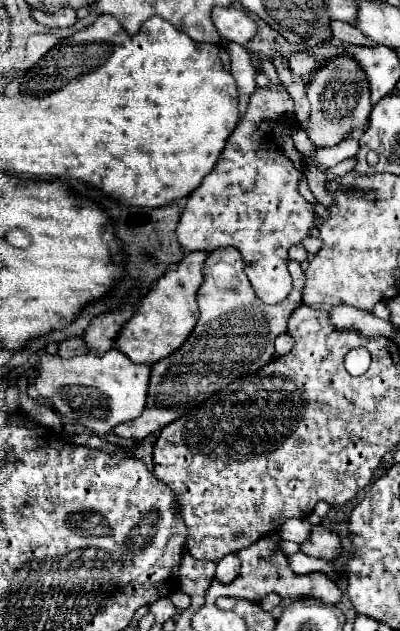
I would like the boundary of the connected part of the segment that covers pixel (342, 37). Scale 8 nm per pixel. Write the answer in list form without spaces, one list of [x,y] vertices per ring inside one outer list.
[[[334,20],[330,22],[330,30],[332,30],[332,40],[334,44],[356,44],[356,46],[374,46],[370,40],[366,40],[366,36],[362,36],[362,32],[356,32],[356,28],[348,22],[340,22]]]

